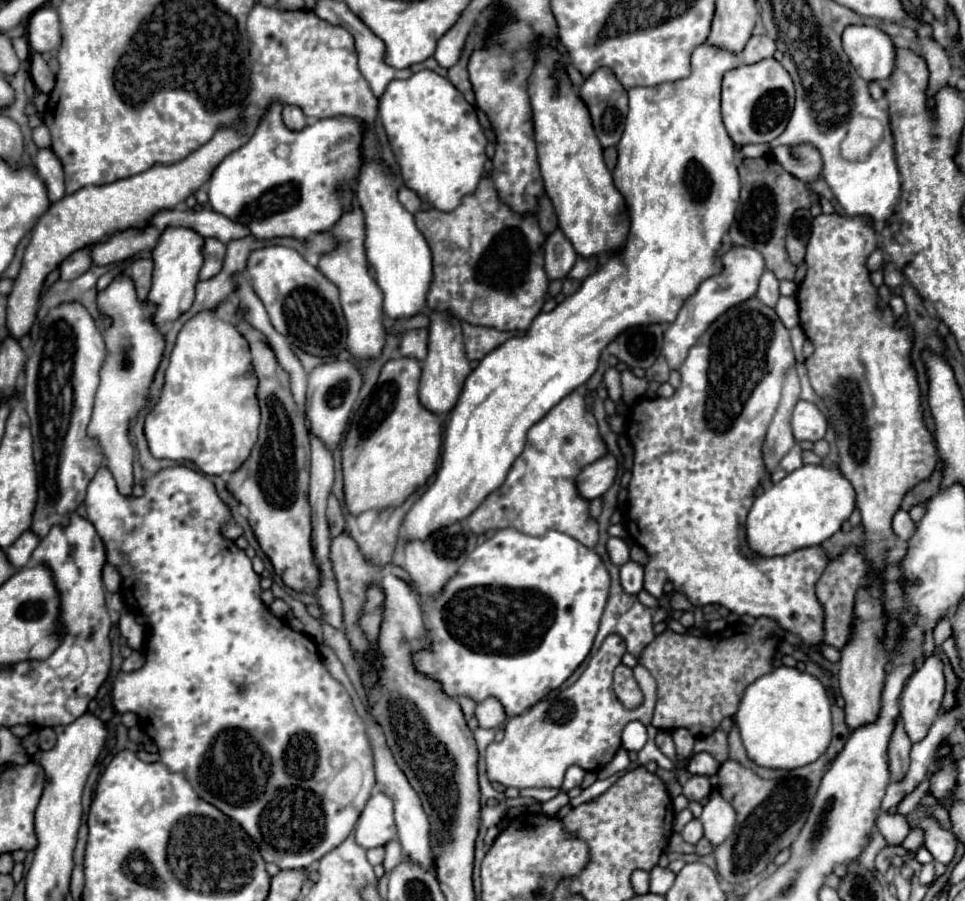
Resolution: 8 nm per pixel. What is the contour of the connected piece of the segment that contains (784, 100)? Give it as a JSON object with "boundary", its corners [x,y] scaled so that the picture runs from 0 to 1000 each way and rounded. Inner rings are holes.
{"boundary":[[[795,64],[778,73],[766,73],[749,84],[747,124],[753,149],[764,162],[787,160],[803,155],[816,140],[824,113],[822,89],[816,78],[803,67]]]}

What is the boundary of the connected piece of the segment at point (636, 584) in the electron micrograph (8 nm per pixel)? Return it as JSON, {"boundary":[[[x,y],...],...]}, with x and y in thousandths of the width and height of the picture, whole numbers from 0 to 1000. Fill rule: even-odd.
{"boundary":[[[650,624],[644,628],[644,650],[650,659],[660,661],[666,655],[666,628],[660,624]]]}

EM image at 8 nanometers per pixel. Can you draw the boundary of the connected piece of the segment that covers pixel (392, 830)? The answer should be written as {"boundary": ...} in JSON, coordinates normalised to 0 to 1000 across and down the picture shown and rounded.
{"boundary":[[[389,881],[378,892],[370,917],[368,917],[368,930],[370,937],[376,941],[389,941],[399,939],[403,932],[407,932],[411,926],[409,908],[407,908],[407,888],[399,881]]]}

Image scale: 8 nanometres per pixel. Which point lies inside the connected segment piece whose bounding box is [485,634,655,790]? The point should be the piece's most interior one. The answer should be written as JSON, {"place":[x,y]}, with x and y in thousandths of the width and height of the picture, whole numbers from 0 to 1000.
{"place":[604,805]}

